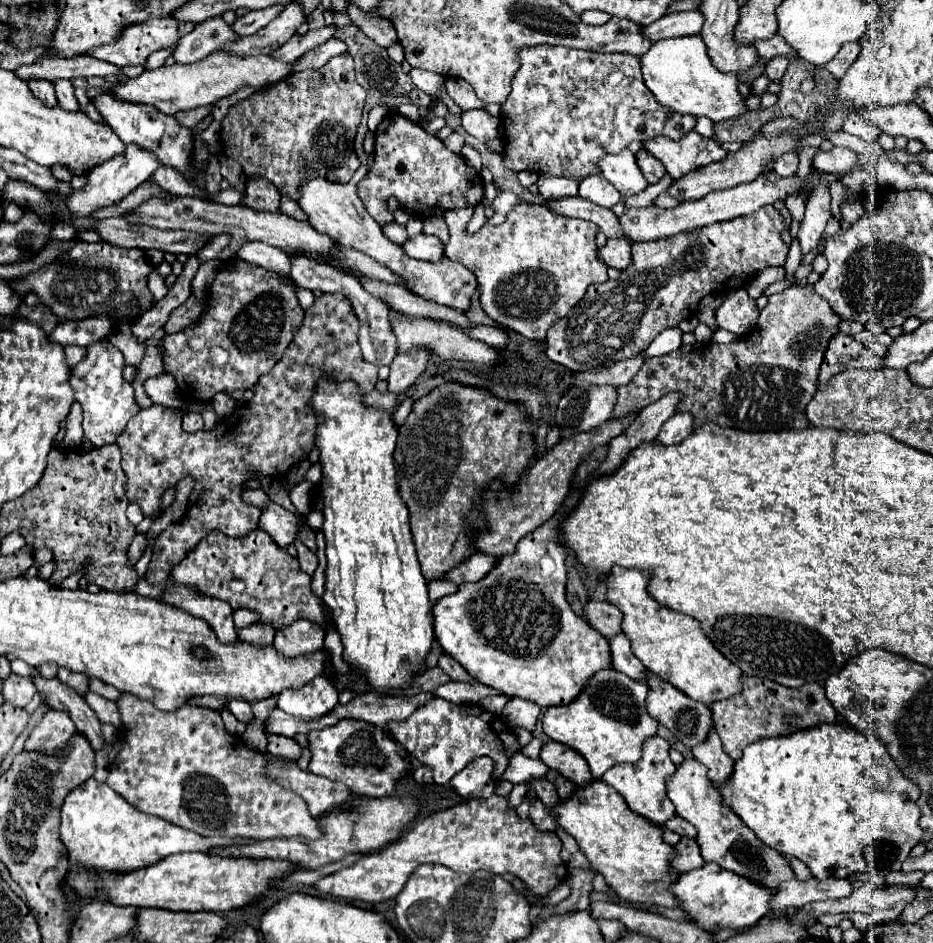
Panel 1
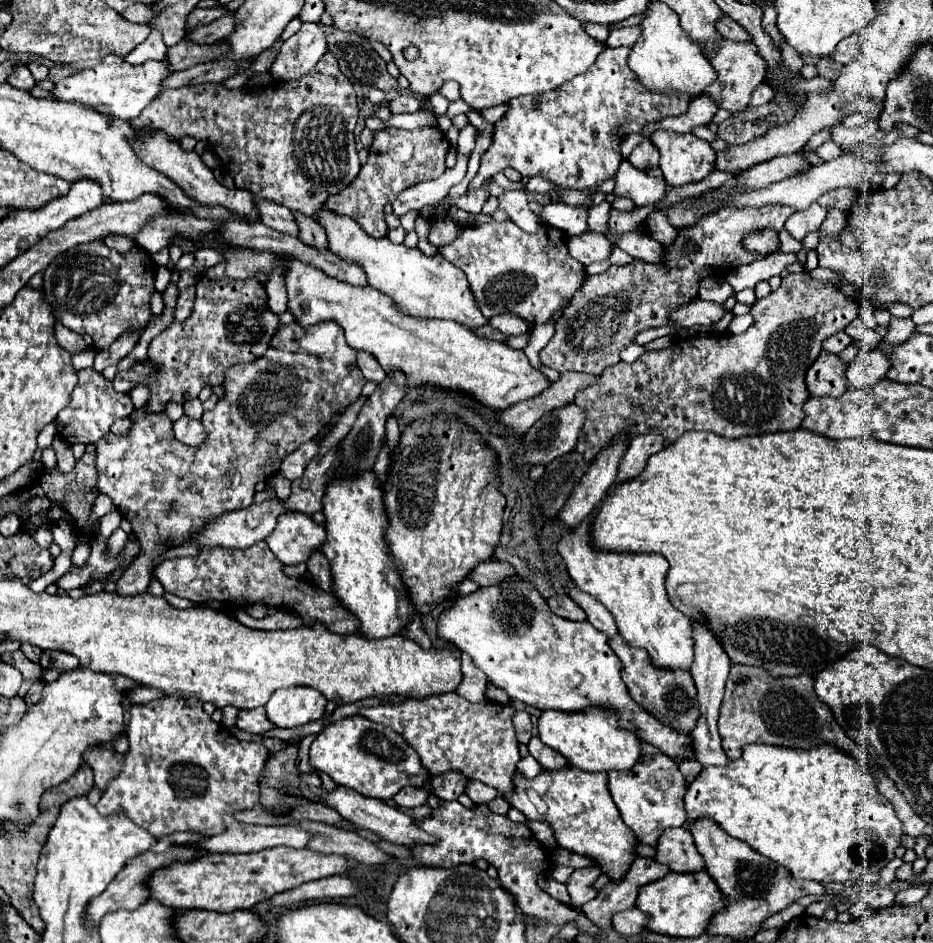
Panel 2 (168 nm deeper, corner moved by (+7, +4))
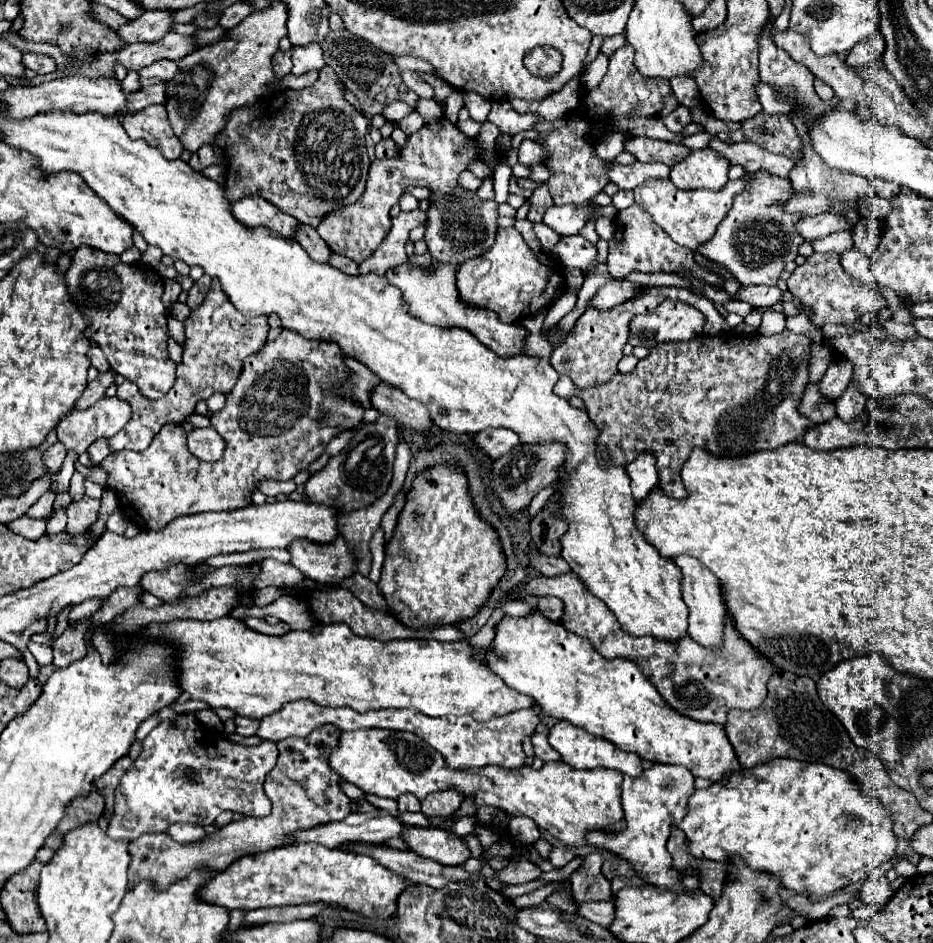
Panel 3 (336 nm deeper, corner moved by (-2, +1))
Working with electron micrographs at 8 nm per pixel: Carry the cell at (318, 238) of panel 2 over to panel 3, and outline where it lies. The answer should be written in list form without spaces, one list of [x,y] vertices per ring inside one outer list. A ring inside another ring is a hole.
[[[331,252],[329,264],[335,266],[337,270],[345,272],[345,274],[357,274],[357,264],[353,264],[353,260],[349,260],[349,258],[345,258],[345,256],[337,256],[335,252]]]

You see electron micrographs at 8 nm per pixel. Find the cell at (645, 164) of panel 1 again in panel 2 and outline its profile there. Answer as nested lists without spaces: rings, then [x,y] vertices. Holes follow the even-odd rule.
[[[644,139],[636,149],[632,149],[628,161],[638,169],[658,167],[658,149],[652,145],[650,139]]]

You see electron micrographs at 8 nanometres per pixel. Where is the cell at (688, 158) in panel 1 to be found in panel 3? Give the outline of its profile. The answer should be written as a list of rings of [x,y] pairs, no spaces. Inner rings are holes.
[[[711,148],[691,150],[691,154],[671,166],[669,180],[681,190],[721,190],[727,184],[729,160]]]

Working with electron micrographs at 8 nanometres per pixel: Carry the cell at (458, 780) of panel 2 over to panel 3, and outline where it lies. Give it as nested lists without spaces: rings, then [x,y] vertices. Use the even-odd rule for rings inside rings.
[[[447,788],[429,794],[421,802],[421,812],[425,816],[453,816],[461,804],[463,804],[463,794],[457,792],[455,788]]]

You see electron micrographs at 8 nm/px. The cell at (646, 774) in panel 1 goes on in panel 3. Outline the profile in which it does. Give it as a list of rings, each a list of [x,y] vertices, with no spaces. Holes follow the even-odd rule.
[[[653,764],[635,782],[631,782],[631,776],[623,776],[621,804],[627,822],[625,832],[595,832],[587,836],[587,842],[593,842],[591,846],[595,848],[611,850],[613,854],[625,858],[637,872],[643,874],[645,882],[657,888],[671,888],[675,892],[685,890],[679,882],[679,872],[673,870],[673,862],[669,852],[665,850],[665,842],[669,840],[669,832],[673,830],[673,826],[677,826],[687,814],[687,800],[695,792],[693,780],[695,778],[689,770],[673,764]]]

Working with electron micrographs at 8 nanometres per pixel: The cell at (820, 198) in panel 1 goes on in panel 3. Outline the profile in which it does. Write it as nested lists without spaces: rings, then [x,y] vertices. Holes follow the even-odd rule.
[[[823,212],[823,214],[817,214],[817,216],[811,216],[811,218],[801,218],[797,224],[795,224],[797,232],[807,240],[807,242],[815,242],[823,236],[829,236],[833,232],[841,232],[841,230],[847,230],[849,228],[849,222],[839,216],[839,214],[833,214],[833,212]]]

